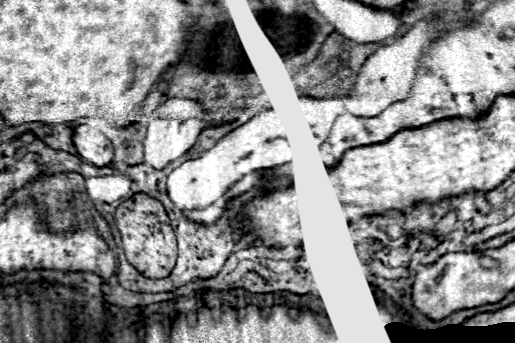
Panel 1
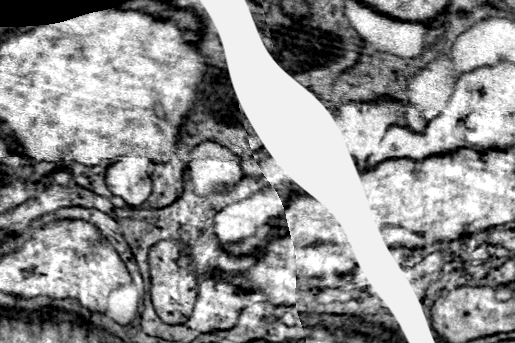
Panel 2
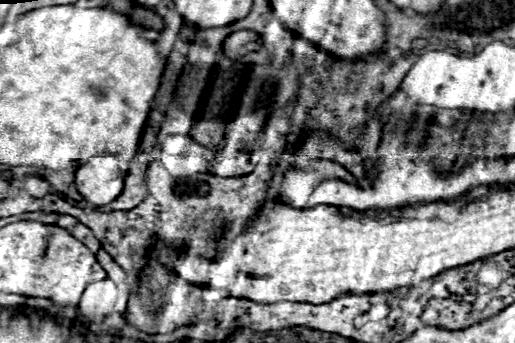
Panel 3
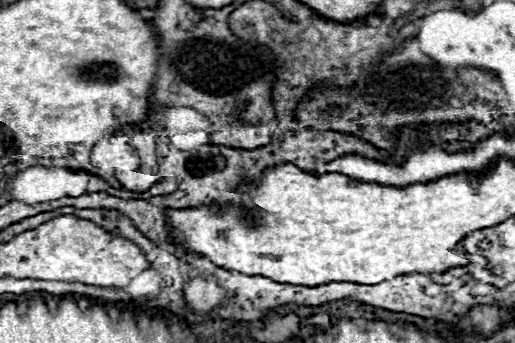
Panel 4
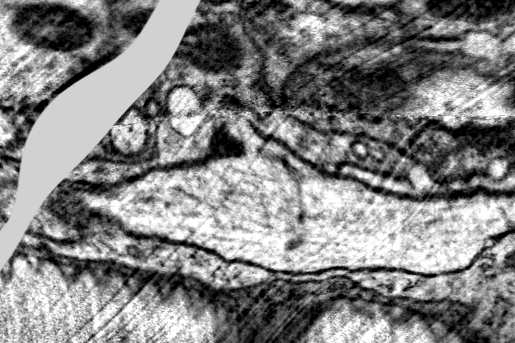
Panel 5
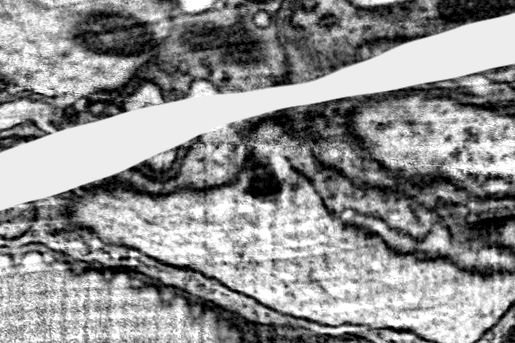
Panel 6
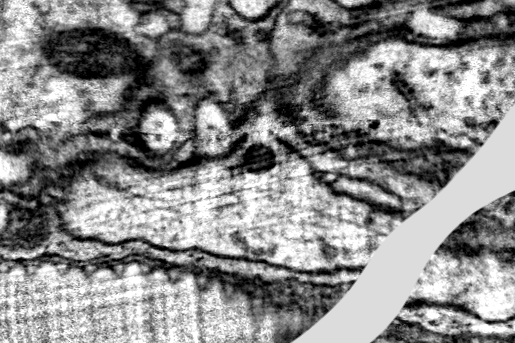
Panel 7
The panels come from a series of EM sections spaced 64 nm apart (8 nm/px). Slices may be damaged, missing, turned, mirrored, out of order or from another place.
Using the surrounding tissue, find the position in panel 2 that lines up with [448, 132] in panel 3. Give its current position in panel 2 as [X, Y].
[505, 91]

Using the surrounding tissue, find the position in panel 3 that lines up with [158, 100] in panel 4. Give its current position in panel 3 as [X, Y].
[145, 122]

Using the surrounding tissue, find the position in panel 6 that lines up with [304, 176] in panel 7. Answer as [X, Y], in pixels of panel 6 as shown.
[312, 217]

